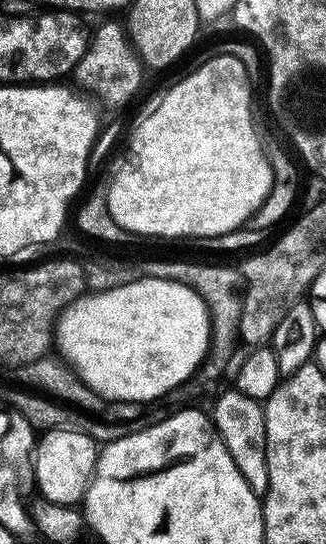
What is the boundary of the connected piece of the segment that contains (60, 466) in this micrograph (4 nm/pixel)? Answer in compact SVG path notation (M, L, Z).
M50 429L40 434L32 455L33 479L36 482L36 492L51 503L76 506L84 502L85 492L93 481L93 472L97 470L98 442L92 441L86 433L74 429Z

